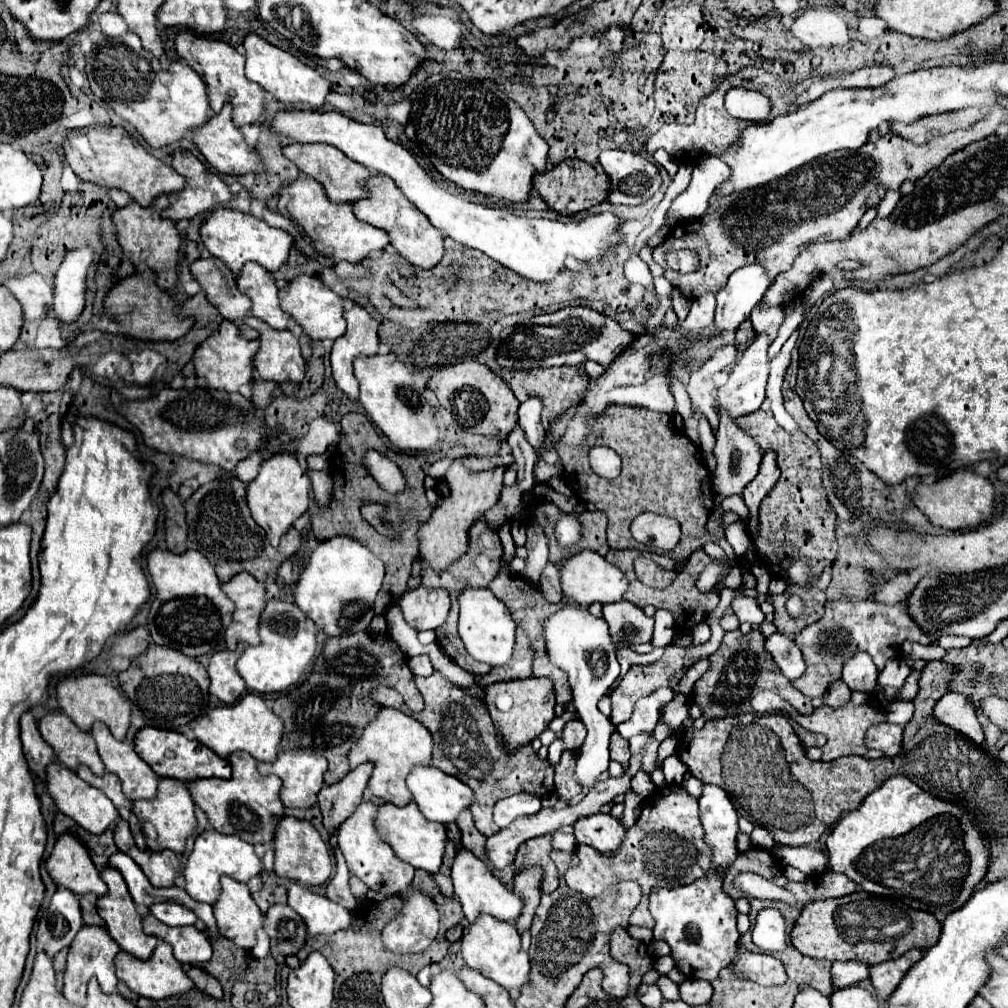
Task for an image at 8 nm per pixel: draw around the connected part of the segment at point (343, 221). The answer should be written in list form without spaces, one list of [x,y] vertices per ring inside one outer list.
[[[314,178],[296,180],[296,182],[288,184],[284,188],[284,194],[290,196],[290,200],[286,204],[286,210],[288,210],[290,218],[302,228],[304,236],[312,242],[312,248],[314,248],[312,256],[316,256],[316,260],[320,260],[326,266],[332,266],[332,264],[336,264],[340,260],[358,264],[358,262],[366,260],[370,252],[384,250],[390,244],[388,232],[378,230],[378,228],[358,220],[354,216],[352,204],[346,204],[346,202],[334,204],[326,196],[324,186],[320,182],[316,182]]]

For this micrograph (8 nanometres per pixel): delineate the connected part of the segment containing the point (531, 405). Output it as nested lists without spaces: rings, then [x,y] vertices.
[[[536,396],[528,398],[526,402],[520,404],[518,408],[518,420],[526,432],[526,438],[528,442],[534,446],[534,450],[542,448],[542,440],[544,440],[544,428],[542,428],[542,420],[540,420],[540,414],[542,414],[542,400]]]

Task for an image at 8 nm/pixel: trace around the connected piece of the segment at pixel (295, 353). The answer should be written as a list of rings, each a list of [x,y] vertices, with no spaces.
[[[248,316],[246,324],[260,332],[260,350],[256,356],[256,372],[260,374],[260,378],[276,382],[276,384],[286,384],[286,382],[300,384],[304,380],[306,360],[300,354],[300,344],[298,344],[296,336],[290,330],[274,330],[256,316]]]

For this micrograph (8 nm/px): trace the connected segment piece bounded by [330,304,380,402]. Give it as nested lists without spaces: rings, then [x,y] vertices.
[[[350,304],[344,312],[348,322],[346,336],[334,342],[330,362],[336,386],[354,402],[358,402],[358,382],[354,378],[354,358],[378,354],[380,340],[376,336],[376,320],[358,304]]]

